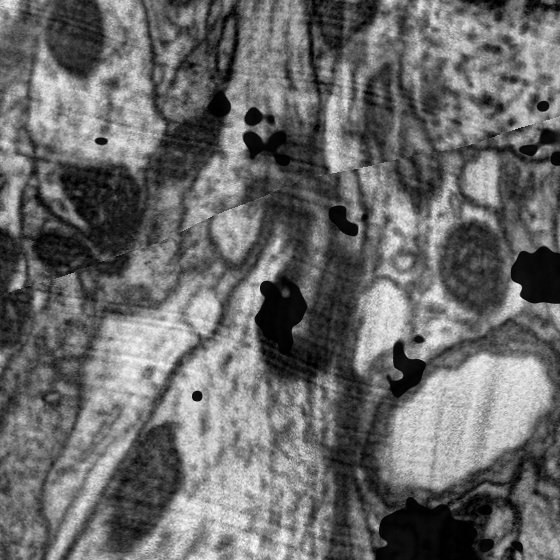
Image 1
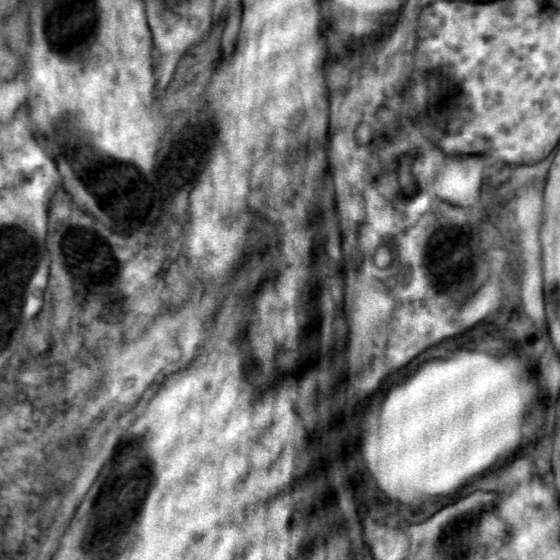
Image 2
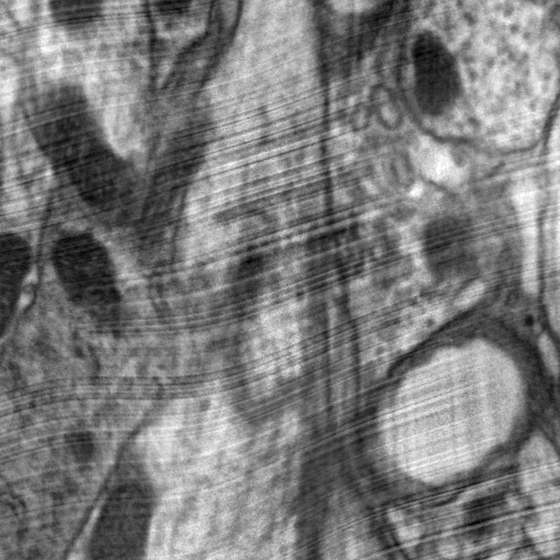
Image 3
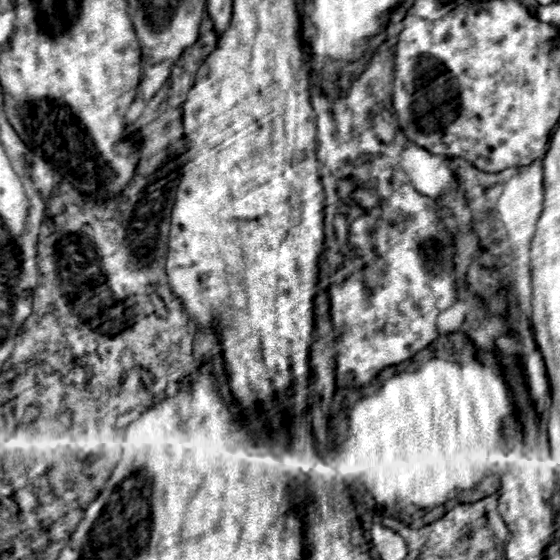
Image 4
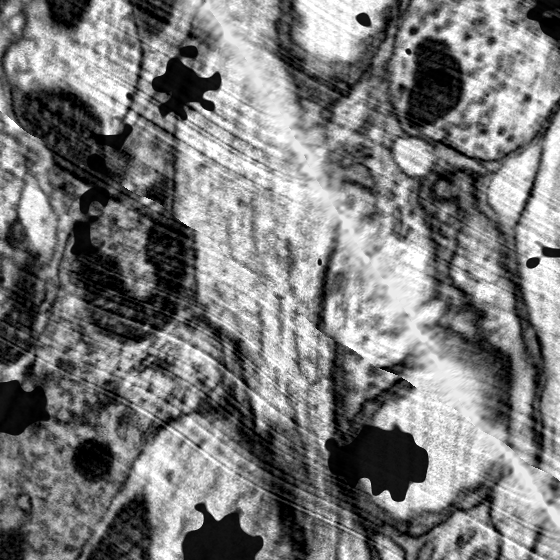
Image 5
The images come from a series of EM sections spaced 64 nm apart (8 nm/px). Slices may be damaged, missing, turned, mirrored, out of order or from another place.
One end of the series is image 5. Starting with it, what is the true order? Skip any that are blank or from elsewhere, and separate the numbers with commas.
5, 4, 3, 2, 1

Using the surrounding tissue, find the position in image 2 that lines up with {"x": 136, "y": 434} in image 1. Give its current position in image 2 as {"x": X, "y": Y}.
{"x": 117, "y": 438}

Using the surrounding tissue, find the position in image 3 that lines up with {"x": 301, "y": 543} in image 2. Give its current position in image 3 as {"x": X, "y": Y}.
{"x": 313, "y": 542}

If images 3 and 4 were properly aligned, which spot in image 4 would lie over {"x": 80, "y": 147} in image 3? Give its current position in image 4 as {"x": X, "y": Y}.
{"x": 70, "y": 150}

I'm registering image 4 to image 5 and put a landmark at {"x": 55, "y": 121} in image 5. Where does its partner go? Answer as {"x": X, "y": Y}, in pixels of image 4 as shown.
{"x": 43, "y": 119}

